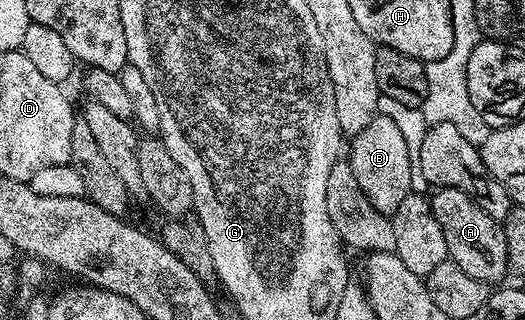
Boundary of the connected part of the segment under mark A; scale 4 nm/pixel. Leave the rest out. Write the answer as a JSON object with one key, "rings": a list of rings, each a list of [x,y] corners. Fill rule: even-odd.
{"rings":[[[438,188],[431,193],[430,199],[434,218],[438,218],[438,226],[442,226],[442,235],[446,237],[446,250],[449,260],[453,260],[458,266],[462,266],[462,270],[466,270],[466,274],[470,274],[470,278],[478,278],[489,286],[495,285],[495,280],[502,279],[504,275],[509,275],[506,238],[501,221],[490,218],[490,214],[486,214],[486,210],[482,210],[482,206],[474,203],[469,196],[462,194],[462,190]]]}

